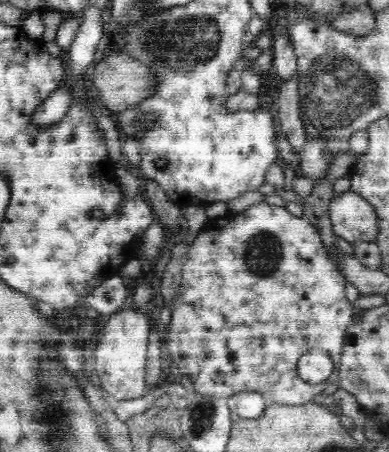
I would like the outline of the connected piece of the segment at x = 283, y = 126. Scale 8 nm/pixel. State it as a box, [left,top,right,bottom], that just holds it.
[278,74,306,153]

